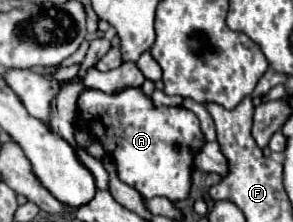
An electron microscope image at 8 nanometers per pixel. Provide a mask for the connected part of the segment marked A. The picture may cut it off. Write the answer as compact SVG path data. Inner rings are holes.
M140 88L120 94L86 90L78 98L78 112L84 126L102 142L118 166L118 178L136 188L146 200L164 196L172 202L184 200L190 190L192 160L204 144L198 118L186 108L154 108ZM98 112L98 118L96 118ZM180 146L190 146L190 154Z

